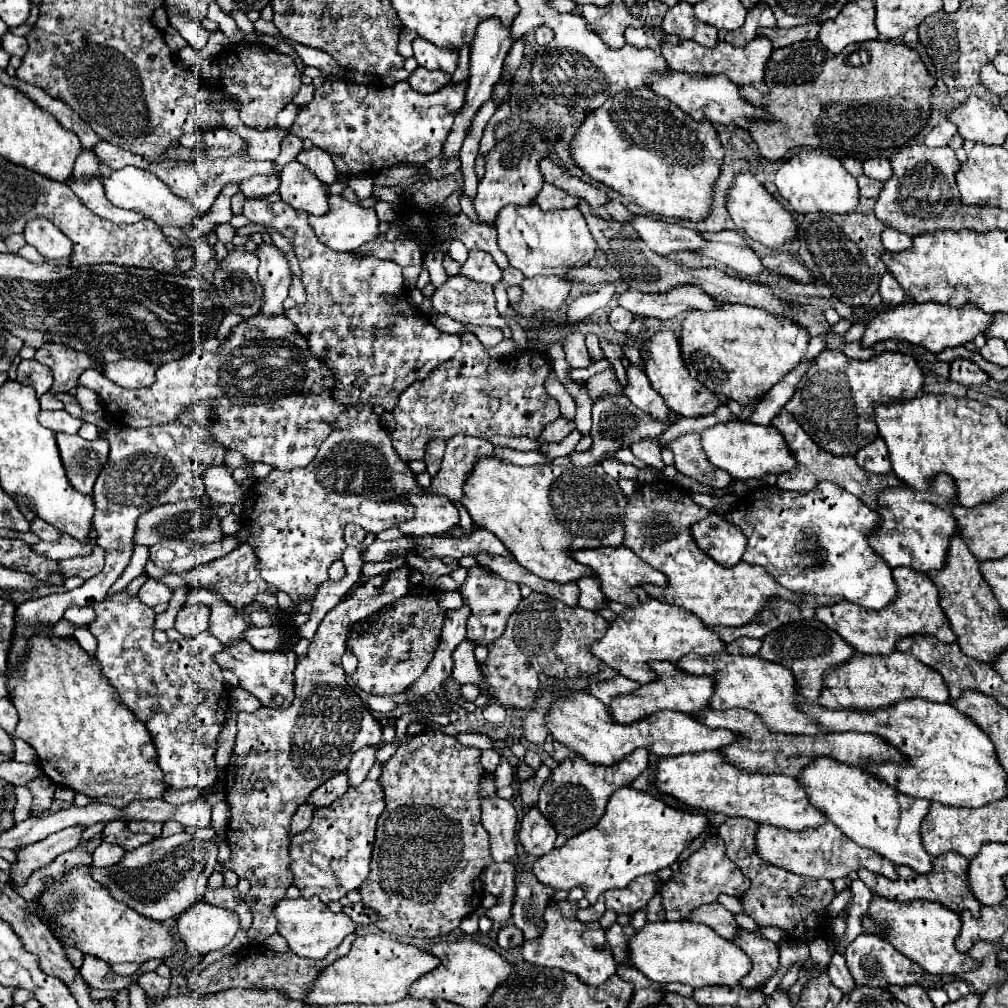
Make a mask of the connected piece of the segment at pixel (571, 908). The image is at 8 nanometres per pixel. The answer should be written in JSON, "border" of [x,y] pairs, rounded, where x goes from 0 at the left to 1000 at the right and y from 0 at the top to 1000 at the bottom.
{"border":[[[548,894],[540,906],[542,922],[538,930],[530,934],[520,934],[516,945],[524,955],[538,957],[538,959],[554,959],[558,963],[573,967],[573,971],[577,971],[577,975],[585,979],[595,979],[601,971],[605,971],[611,965],[613,957],[607,949],[607,943],[601,936],[601,928],[595,916],[575,916],[571,912],[571,904],[573,904],[571,896]]]}

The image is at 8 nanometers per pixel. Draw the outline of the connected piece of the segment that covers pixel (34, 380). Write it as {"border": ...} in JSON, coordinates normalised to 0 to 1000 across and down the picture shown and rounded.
{"border":[[[22,358],[18,362],[18,378],[24,382],[32,382],[36,392],[44,392],[52,384],[52,368],[38,358]]]}

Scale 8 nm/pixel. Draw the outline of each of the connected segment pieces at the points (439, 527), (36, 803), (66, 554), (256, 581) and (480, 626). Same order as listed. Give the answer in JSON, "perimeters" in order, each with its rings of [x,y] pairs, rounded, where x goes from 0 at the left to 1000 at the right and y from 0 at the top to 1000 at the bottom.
{"perimeters":[[[[407,491],[403,495],[413,507],[411,515],[399,519],[395,523],[401,531],[423,531],[423,529],[442,529],[446,523],[454,519],[454,505],[448,497],[442,493],[433,493],[433,491]]],[[[38,769],[38,773],[34,773],[34,777],[28,777],[26,781],[28,781],[30,787],[32,787],[30,811],[42,809],[44,805],[48,805],[48,803],[52,801],[56,779],[54,779],[46,769]]],[[[62,529],[62,535],[58,535],[54,539],[38,539],[32,545],[38,551],[44,551],[48,555],[62,557],[62,555],[69,555],[69,553],[75,553],[75,551],[81,551],[81,553],[89,551],[93,541],[95,541],[95,531],[93,529],[89,529],[89,539],[79,539],[73,533]]],[[[236,541],[228,551],[220,553],[220,555],[212,555],[212,559],[204,559],[200,563],[194,563],[188,568],[165,568],[157,576],[161,576],[171,586],[175,586],[175,584],[187,584],[187,586],[188,584],[206,584],[212,590],[220,592],[228,602],[232,602],[238,612],[242,612],[240,604],[246,602],[256,588],[268,588],[268,590],[276,588],[272,582],[268,582],[264,576],[260,576],[256,555],[246,541]]],[[[470,562],[464,564],[461,576],[454,584],[460,598],[466,602],[464,612],[464,634],[472,640],[484,640],[490,634],[494,634],[502,622],[504,612],[510,608],[510,602],[514,602],[518,590],[512,578],[500,576],[494,570],[486,570],[486,566],[480,563]]]]}

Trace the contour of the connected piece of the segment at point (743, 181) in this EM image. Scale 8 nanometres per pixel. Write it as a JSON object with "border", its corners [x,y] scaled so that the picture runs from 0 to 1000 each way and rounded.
{"border":[[[734,172],[730,176],[730,184],[724,188],[722,193],[722,211],[728,217],[730,225],[742,233],[744,237],[760,243],[762,247],[776,247],[778,241],[790,237],[792,221],[786,211],[782,211],[774,199],[770,199],[746,172]]]}

